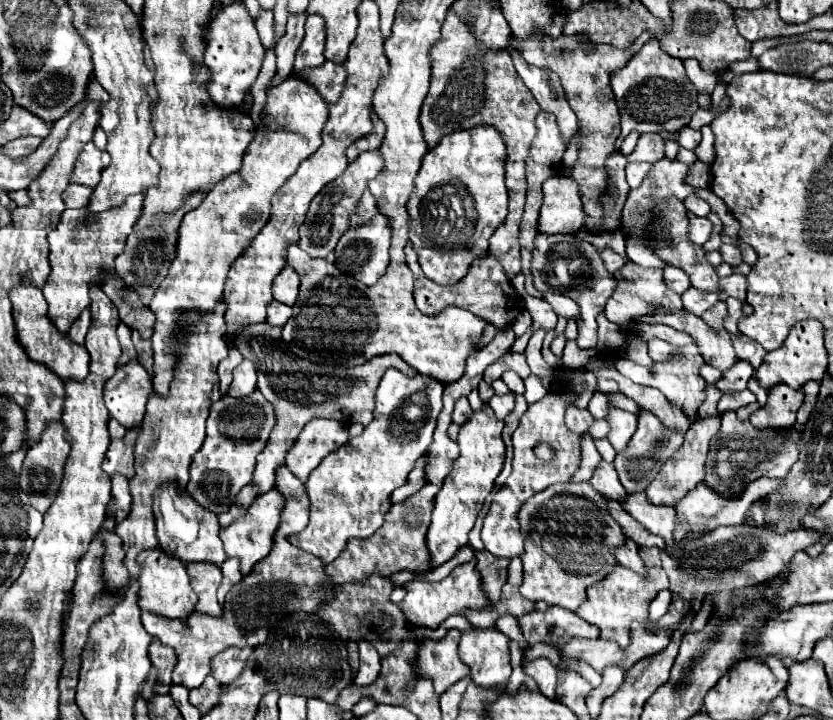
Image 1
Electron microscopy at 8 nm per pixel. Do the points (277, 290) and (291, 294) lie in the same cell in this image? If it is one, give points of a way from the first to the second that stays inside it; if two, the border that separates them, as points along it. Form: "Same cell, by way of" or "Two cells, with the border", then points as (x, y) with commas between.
Same cell, by way of (284, 290)

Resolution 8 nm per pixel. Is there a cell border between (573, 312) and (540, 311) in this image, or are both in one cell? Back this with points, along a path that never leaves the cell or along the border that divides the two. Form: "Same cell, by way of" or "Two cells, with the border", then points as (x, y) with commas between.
Two cells, with the border (539, 297), (539, 299), (548, 302), (548, 304), (554, 309), (554, 312), (556, 312), (556, 314), (559, 317)

